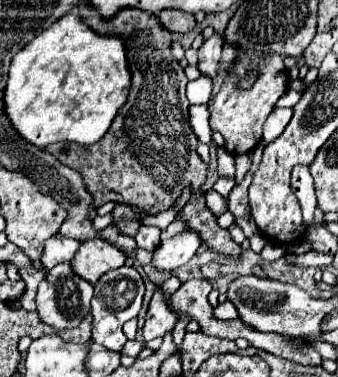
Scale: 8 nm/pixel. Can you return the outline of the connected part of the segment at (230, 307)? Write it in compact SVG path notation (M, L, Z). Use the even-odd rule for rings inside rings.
M225 301L225 303L221 303L221 305L217 305L215 309L213 309L213 315L215 315L215 319L237 319L237 315L235 315L235 305L231 303L231 301Z

